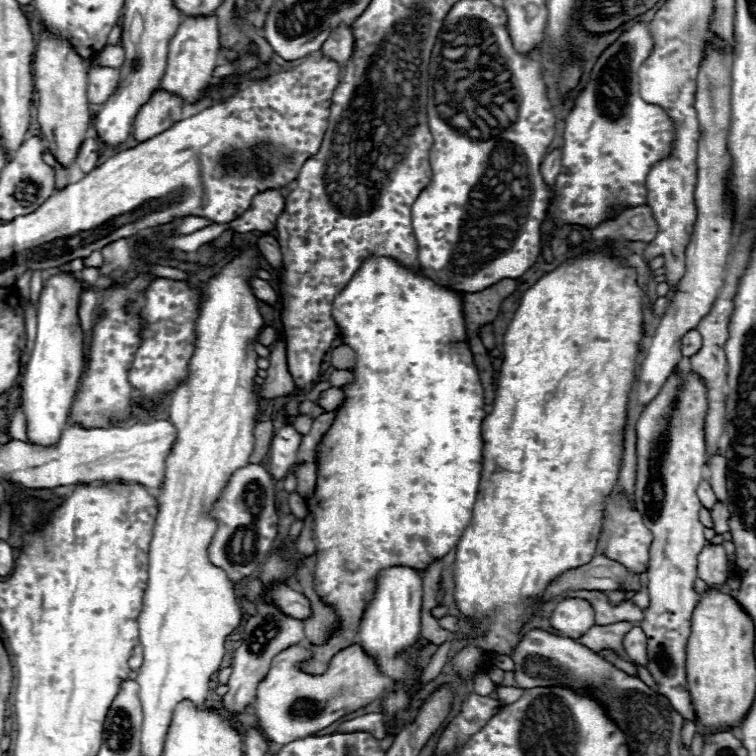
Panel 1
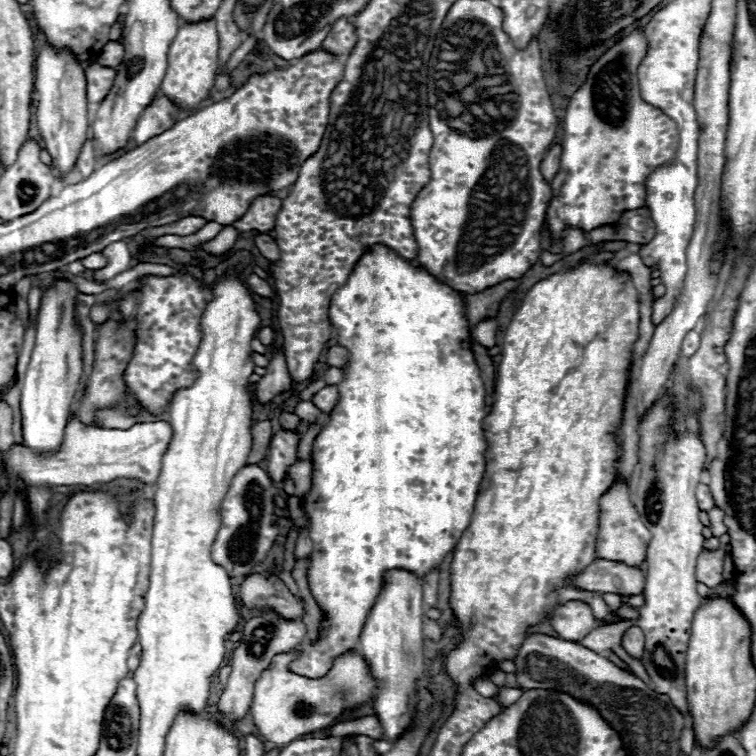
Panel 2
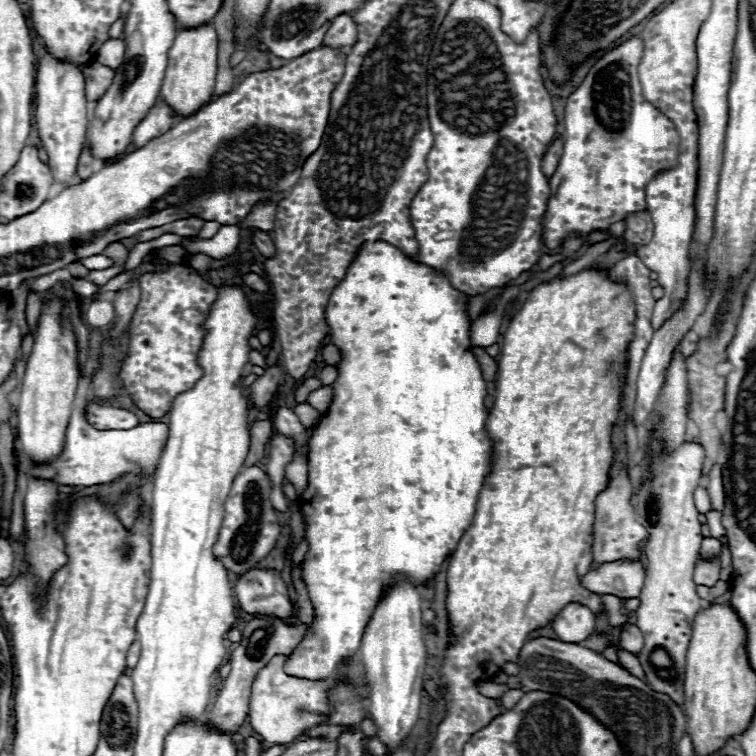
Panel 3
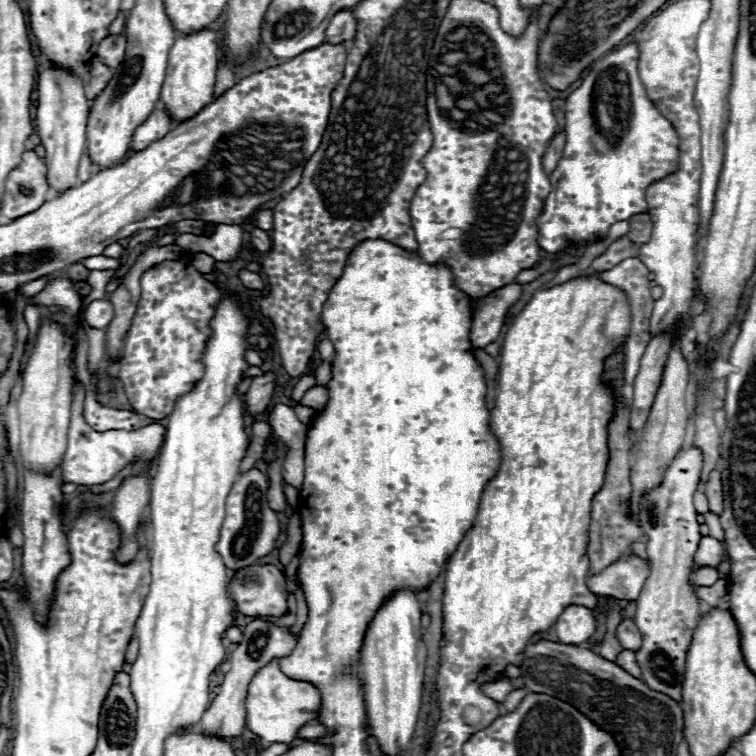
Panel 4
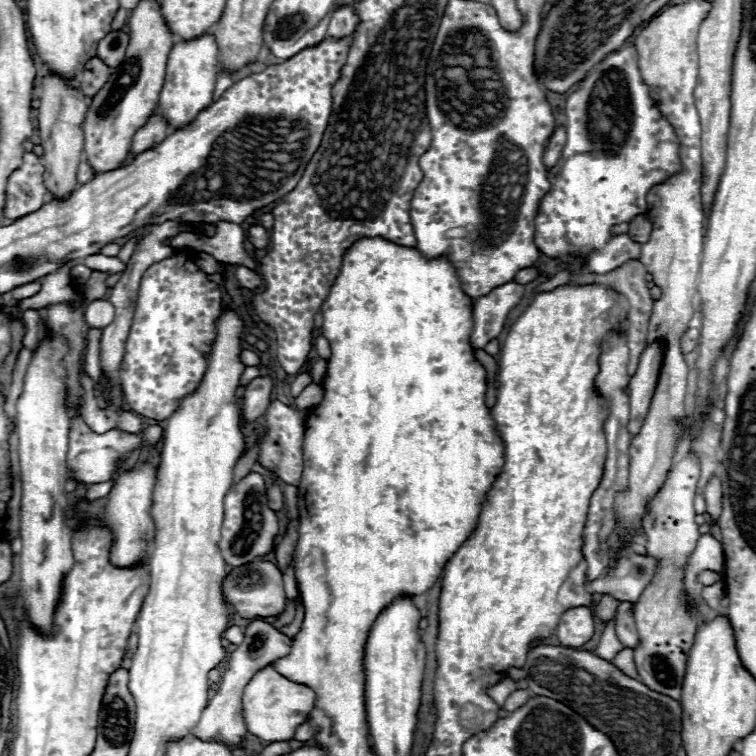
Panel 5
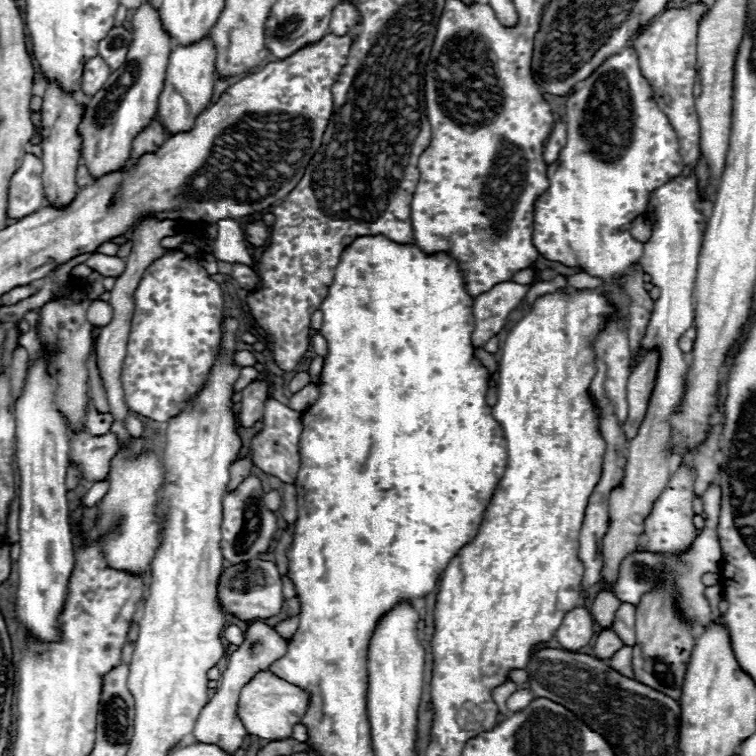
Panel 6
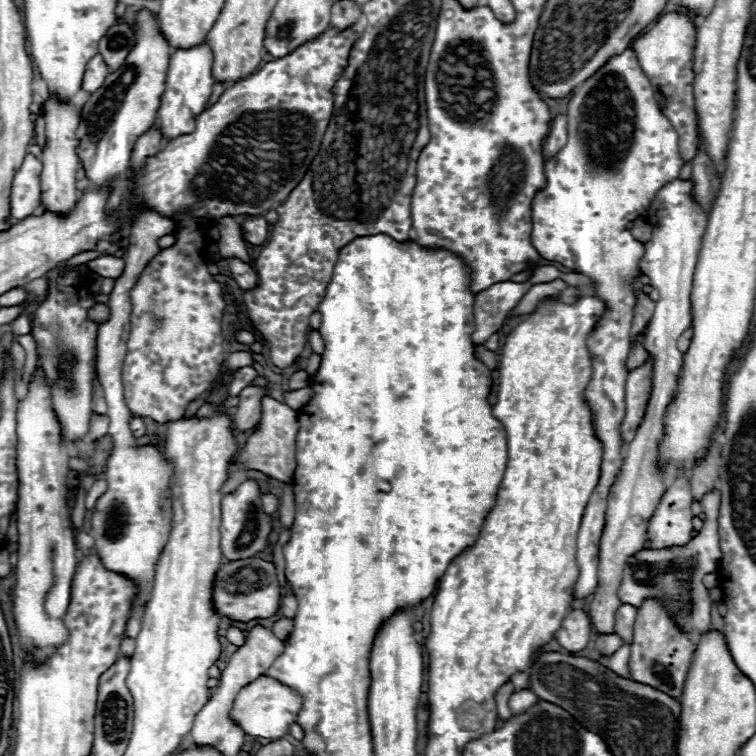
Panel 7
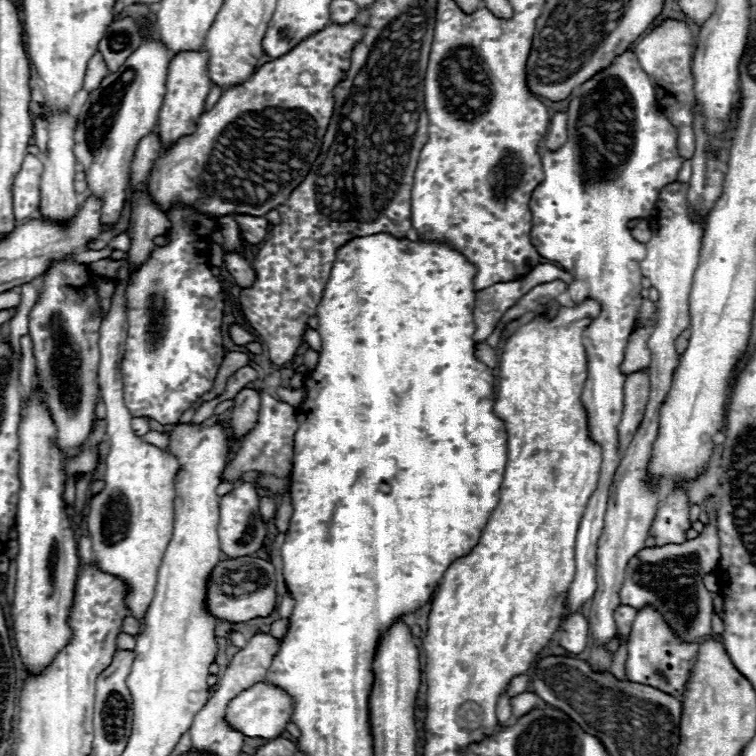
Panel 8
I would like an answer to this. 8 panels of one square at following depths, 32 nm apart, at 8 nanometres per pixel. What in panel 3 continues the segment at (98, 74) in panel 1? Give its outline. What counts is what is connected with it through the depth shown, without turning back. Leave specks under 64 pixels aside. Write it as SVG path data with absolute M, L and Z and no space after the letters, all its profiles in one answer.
M90 62L82 68L84 80L86 80L86 98L88 102L98 102L106 88L110 88L112 78L114 78L114 70L108 66L102 66L98 62Z

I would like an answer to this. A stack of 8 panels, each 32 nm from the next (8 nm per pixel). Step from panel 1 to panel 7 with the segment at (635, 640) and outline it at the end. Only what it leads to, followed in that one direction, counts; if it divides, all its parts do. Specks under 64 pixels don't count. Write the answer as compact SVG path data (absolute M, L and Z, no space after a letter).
M622 604L616 610L616 624L614 632L626 642L632 644L632 632L634 632L634 618L636 618L636 608L630 604Z

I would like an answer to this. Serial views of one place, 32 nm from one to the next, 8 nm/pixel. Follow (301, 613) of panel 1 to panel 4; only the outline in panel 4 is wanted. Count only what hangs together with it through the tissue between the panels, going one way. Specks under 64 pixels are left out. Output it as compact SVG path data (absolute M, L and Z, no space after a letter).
M248 566L230 580L236 610L246 616L284 616L288 612L288 590L284 576L274 566Z

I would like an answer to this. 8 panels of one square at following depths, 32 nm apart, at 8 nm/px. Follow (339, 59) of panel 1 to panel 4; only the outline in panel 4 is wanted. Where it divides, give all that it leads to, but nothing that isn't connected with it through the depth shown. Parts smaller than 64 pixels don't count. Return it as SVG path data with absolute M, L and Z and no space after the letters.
M342 10L338 12L332 20L330 20L330 26L326 30L326 42L330 44L350 44L354 42L354 36L356 36L356 18L352 16L350 10Z

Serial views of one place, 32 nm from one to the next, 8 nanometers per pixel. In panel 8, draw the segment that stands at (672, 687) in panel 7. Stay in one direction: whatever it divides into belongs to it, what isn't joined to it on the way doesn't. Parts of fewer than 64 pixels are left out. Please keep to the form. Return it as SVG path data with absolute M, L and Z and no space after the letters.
M646 606L638 610L636 620L632 624L630 640L626 642L626 646L628 646L626 680L634 680L638 684L650 684L652 688L672 694L674 698L680 698L684 694L684 686L698 648L694 648L694 644L686 644L678 640L678 634L670 628L670 624L664 620L664 616L656 608Z

